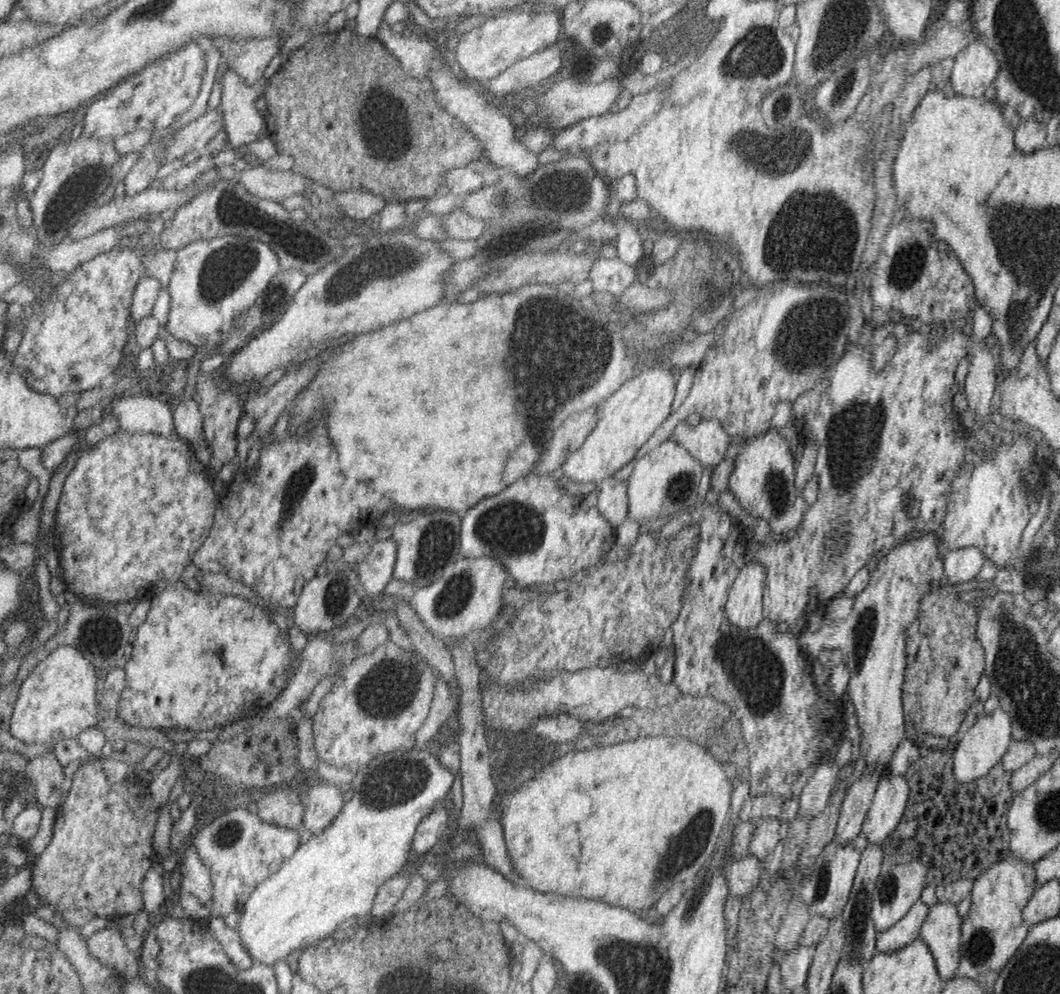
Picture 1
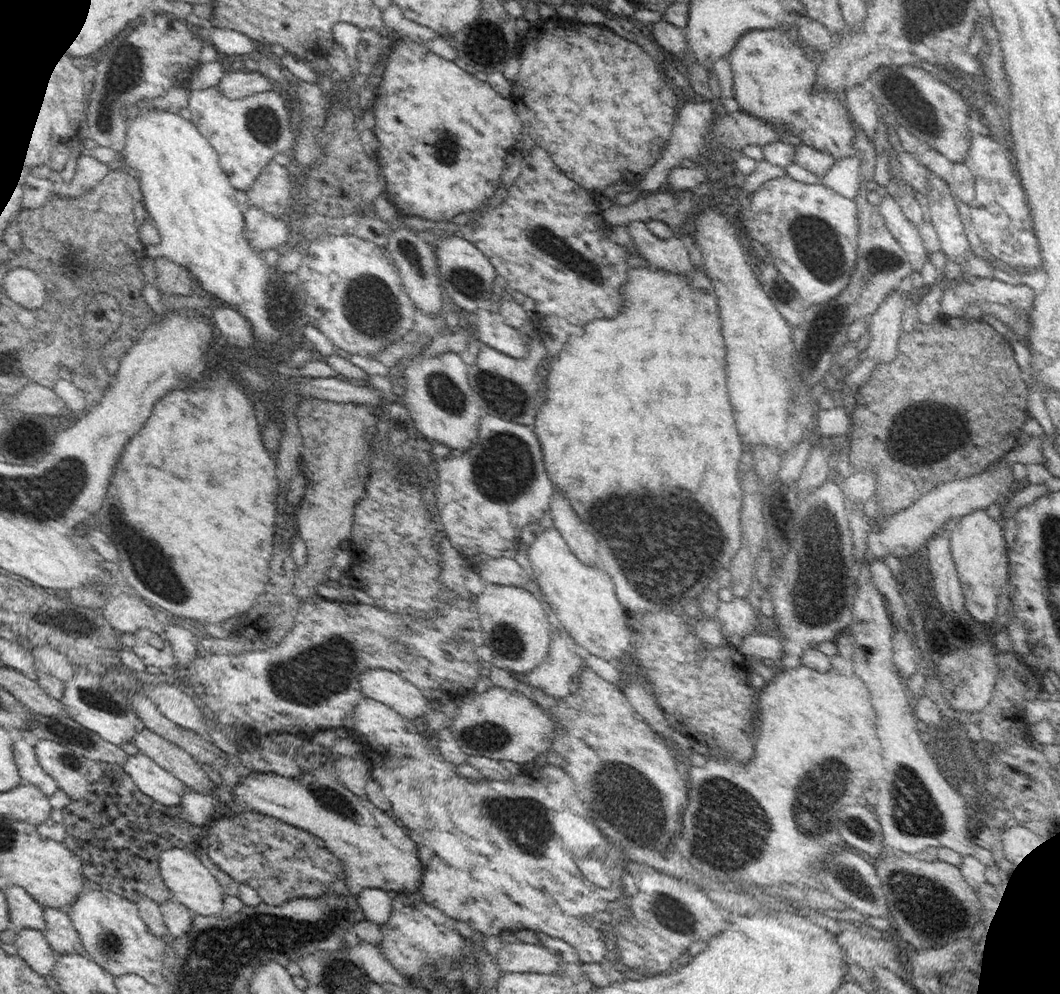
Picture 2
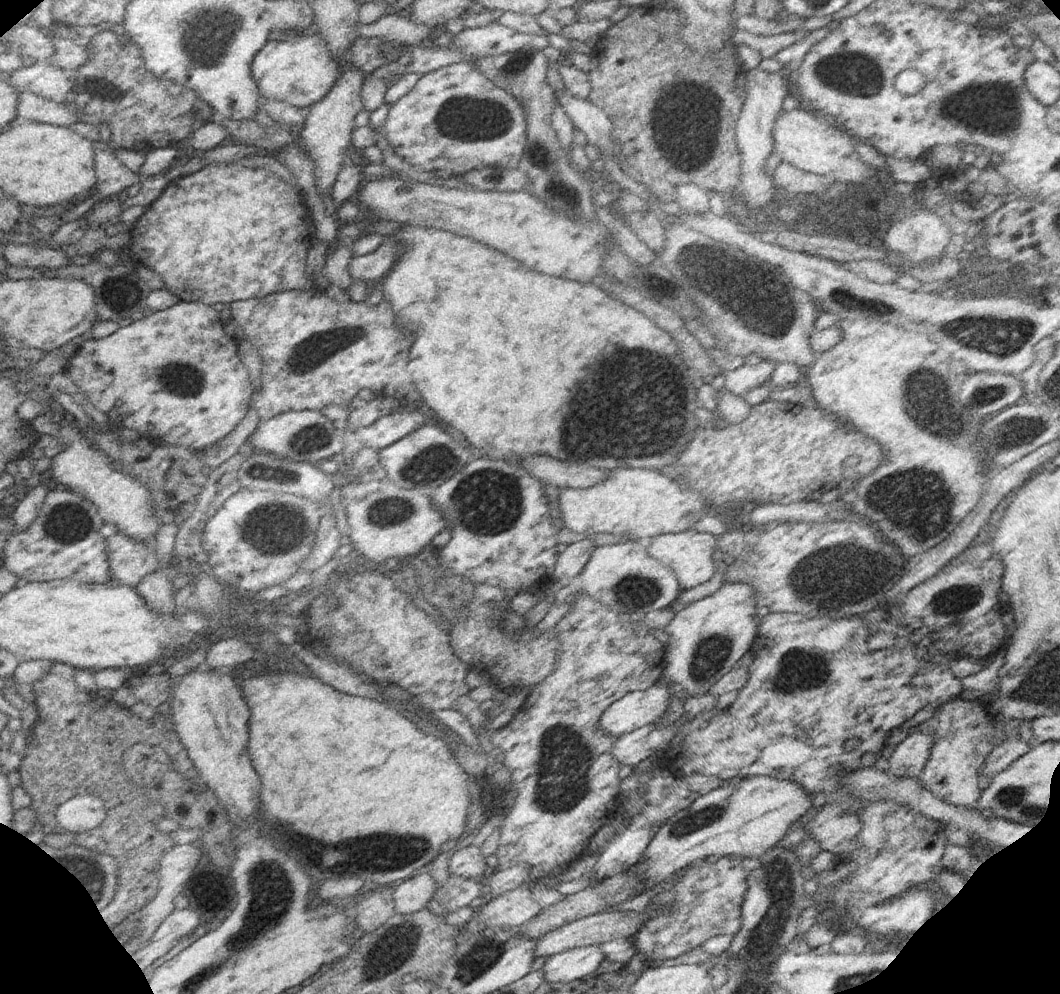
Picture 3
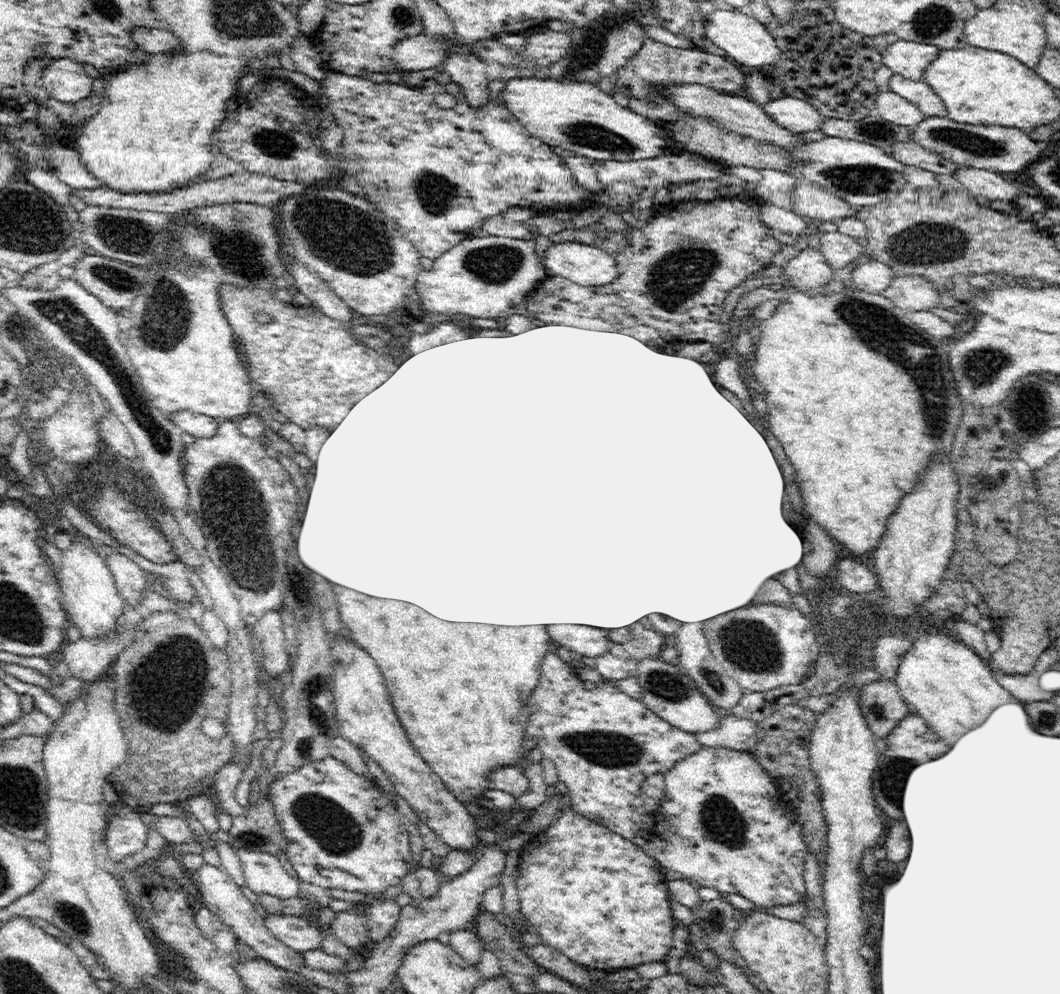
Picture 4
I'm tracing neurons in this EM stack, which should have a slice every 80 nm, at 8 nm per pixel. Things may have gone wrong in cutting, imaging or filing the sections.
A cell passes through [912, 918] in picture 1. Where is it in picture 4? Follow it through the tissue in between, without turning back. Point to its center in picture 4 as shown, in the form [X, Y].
[930, 104]

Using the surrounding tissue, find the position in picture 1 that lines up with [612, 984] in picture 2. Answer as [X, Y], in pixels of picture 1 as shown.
[988, 312]

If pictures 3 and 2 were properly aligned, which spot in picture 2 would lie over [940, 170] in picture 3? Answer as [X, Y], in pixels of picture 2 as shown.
[1025, 669]

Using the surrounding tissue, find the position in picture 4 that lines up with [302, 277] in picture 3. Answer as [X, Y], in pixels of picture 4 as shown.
[561, 812]

